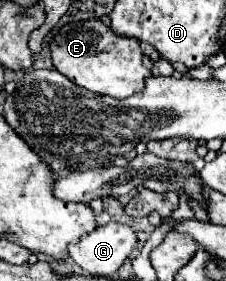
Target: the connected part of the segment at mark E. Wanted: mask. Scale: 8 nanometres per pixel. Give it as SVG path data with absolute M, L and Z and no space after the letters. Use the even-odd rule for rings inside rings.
M98 17L88 21L70 21L62 25L52 37L50 57L54 67L72 83L92 93L110 95L116 99L124 99L138 93L152 69L150 57L142 53L140 43L136 39L124 39L114 35L112 29L106 27Z

